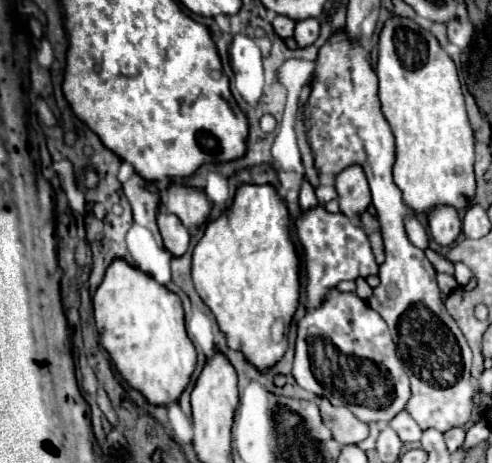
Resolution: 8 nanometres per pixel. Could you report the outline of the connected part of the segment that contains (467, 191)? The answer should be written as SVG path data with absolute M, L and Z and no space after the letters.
M392 17L380 33L376 75L382 113L396 137L394 183L402 191L406 207L426 215L440 205L466 209L476 197L474 135L454 61L442 51L434 35L410 19Z

